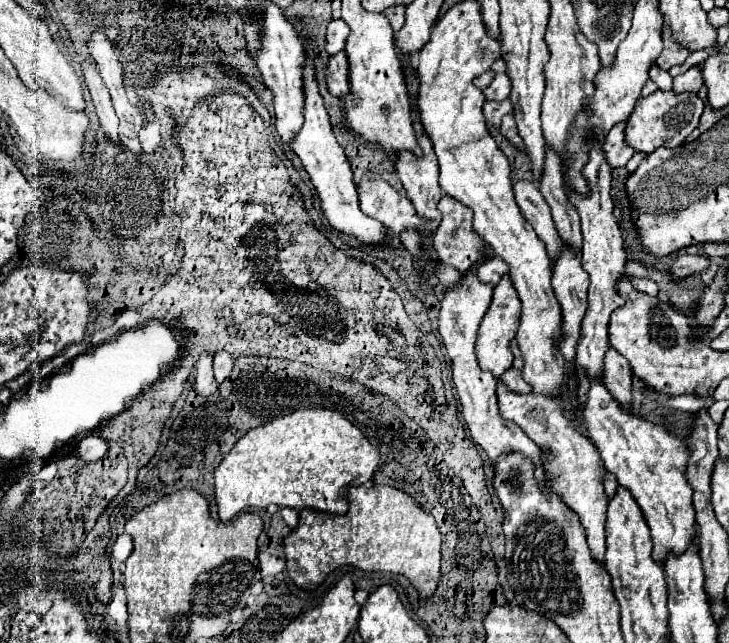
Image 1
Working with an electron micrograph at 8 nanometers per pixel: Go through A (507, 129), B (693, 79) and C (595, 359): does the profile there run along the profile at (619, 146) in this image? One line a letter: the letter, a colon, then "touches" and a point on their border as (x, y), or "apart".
A: apart
B: apart
C: touches (605, 153)

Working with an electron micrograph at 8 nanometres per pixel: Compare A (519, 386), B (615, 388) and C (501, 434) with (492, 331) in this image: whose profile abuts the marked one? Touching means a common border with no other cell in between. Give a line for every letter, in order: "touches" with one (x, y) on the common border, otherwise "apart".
A: touches (505, 371)
B: apart
C: touches (477, 338)

